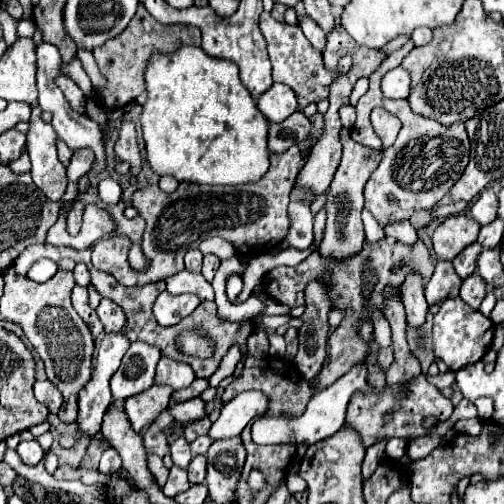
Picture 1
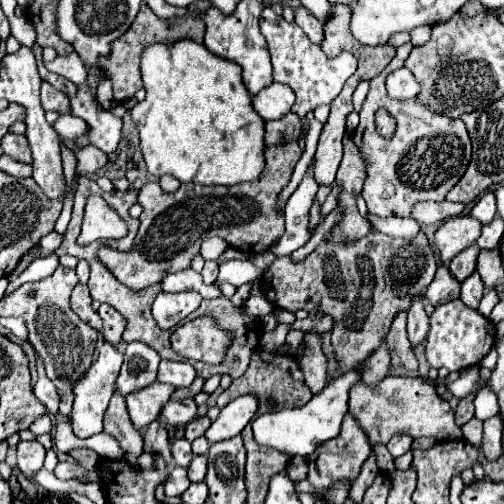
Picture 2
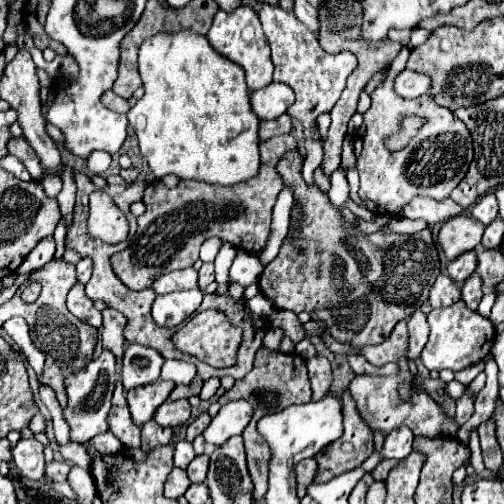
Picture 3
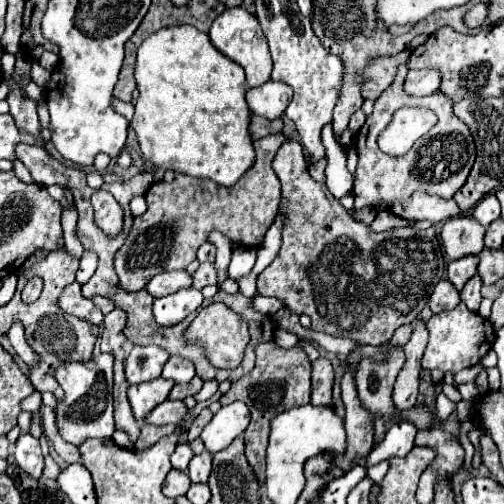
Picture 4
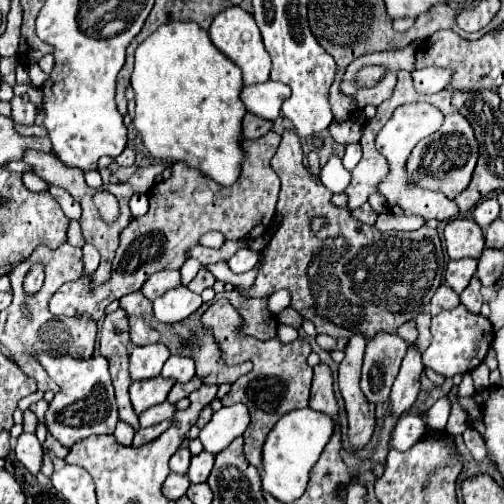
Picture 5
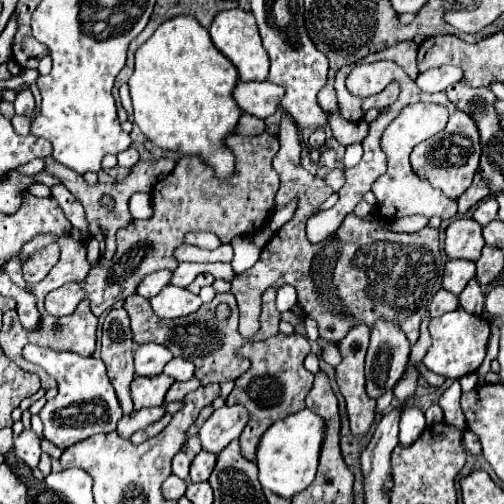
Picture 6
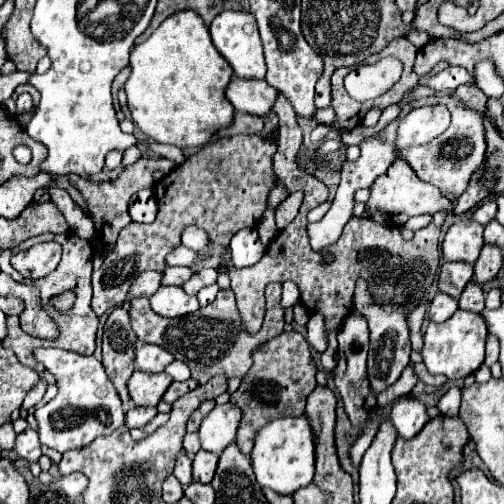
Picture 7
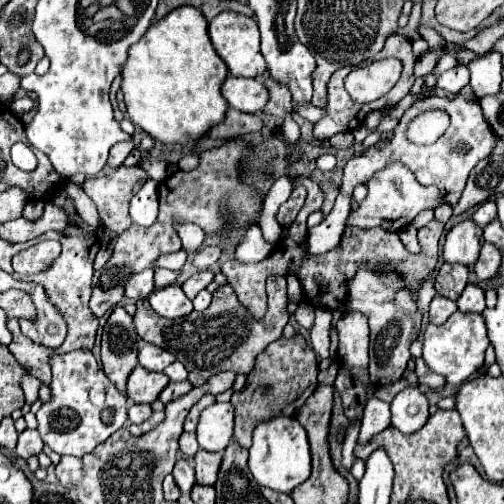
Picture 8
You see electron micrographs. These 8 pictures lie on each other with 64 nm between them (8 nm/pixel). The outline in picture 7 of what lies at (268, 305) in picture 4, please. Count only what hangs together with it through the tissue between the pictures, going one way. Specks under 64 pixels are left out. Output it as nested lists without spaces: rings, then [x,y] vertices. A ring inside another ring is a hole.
[[[288,282],[288,284],[282,284],[282,300],[280,300],[282,308],[296,306],[296,304],[298,304],[298,300],[300,300],[300,294],[298,294],[298,288],[296,288],[296,284],[292,284],[292,282]]]

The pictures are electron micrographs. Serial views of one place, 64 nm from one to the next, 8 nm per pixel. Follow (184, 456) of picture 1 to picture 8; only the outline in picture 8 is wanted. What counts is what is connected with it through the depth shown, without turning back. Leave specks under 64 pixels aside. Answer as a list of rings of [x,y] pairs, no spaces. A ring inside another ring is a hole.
[[[180,458],[174,466],[174,472],[172,472],[178,488],[182,490],[182,494],[190,494],[192,486],[194,486],[194,468],[192,468],[192,462],[188,458]]]

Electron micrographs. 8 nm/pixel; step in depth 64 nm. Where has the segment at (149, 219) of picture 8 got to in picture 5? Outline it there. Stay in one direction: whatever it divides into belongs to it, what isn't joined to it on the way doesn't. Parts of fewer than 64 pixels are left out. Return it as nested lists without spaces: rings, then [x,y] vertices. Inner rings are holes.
[[[134,194],[129,201],[129,208],[134,218],[143,216],[148,212],[149,199],[146,194]]]

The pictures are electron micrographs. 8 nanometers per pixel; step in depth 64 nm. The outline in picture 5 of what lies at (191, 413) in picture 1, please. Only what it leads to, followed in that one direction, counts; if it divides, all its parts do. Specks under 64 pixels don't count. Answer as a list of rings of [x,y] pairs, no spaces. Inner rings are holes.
[[[162,402],[162,404],[156,404],[152,408],[148,408],[146,412],[142,412],[138,418],[140,418],[140,426],[146,428],[146,426],[154,426],[154,424],[160,424],[164,420],[174,420],[174,414],[176,414],[176,406],[170,404],[170,402]]]

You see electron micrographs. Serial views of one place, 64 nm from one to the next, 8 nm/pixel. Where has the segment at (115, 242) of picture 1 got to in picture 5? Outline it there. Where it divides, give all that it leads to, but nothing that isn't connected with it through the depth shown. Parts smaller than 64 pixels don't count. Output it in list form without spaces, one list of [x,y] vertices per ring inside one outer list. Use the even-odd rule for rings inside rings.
[[[268,132],[266,136],[258,138],[258,140],[244,140],[244,148],[248,150],[246,162],[244,162],[244,170],[238,176],[236,184],[232,184],[230,188],[216,184],[214,180],[208,180],[206,176],[200,176],[200,172],[192,172],[190,168],[184,168],[184,164],[176,164],[172,170],[172,176],[160,184],[156,184],[150,192],[150,210],[148,214],[134,218],[128,228],[122,232],[120,236],[120,246],[116,250],[114,262],[112,262],[112,280],[110,284],[104,284],[96,290],[88,288],[88,280],[90,278],[78,278],[76,281],[63,284],[58,292],[52,296],[50,300],[50,312],[54,312],[54,316],[76,316],[76,314],[88,314],[92,320],[100,320],[104,316],[104,308],[106,304],[110,304],[112,300],[118,300],[124,294],[136,292],[142,288],[142,284],[160,270],[180,270],[182,264],[188,260],[188,252],[198,246],[200,238],[210,232],[210,230],[218,230],[226,236],[226,240],[256,240],[262,238],[268,228],[272,226],[272,220],[276,216],[276,202],[278,202],[278,192],[280,192],[280,178],[276,176],[276,172],[272,172],[270,168],[270,158],[276,154],[276,148],[280,144],[282,136],[276,132]]]

